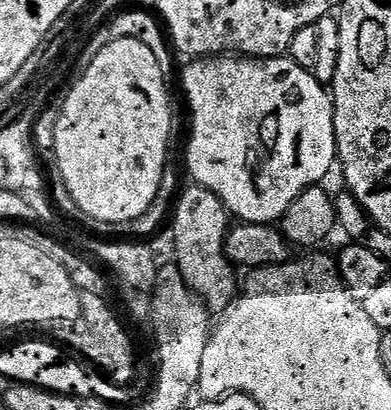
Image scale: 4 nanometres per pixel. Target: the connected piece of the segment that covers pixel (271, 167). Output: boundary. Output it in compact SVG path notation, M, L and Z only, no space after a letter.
M227 54L214 58L203 58L191 62L183 72L183 88L187 91L187 100L191 103L191 141L187 144L187 168L196 185L208 188L222 202L236 221L244 224L274 225L282 220L292 202L306 188L314 188L324 183L323 179L337 164L335 147L335 106L333 96L324 85L317 82L314 71L302 68L289 58L236 58Z

